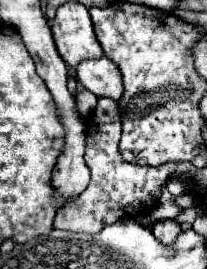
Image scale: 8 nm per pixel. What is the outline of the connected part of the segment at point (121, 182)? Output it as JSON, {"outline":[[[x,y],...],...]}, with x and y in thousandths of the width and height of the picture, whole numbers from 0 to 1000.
{"outline":[[[483,364],[473,401],[454,409],[454,424],[425,454],[425,491],[415,491],[406,595],[444,639],[435,684],[357,751],[338,751],[300,781],[280,781],[280,796],[261,810],[261,848],[464,870],[502,840],[551,833],[589,810],[647,810],[647,818],[696,810],[705,796],[725,796],[754,773],[763,736],[783,721],[773,699],[841,647],[850,602],[783,610],[763,625],[618,610],[589,587],[589,572],[570,565],[580,498],[589,498],[589,454],[580,454],[570,394],[531,387],[531,372],[512,372],[512,364]]]}

